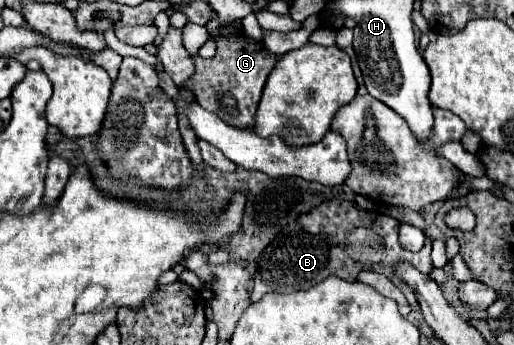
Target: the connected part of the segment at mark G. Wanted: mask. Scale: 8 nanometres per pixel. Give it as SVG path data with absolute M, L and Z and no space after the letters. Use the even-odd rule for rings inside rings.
M226 28L222 36L216 36L216 46L216 56L210 60L192 56L196 72L184 82L184 86L190 88L196 102L200 102L200 106L204 106L206 110L220 114L220 118L232 122L232 126L252 128L252 118L260 102L264 82L278 56L262 46L262 42L256 42L246 34L238 34L234 28Z

